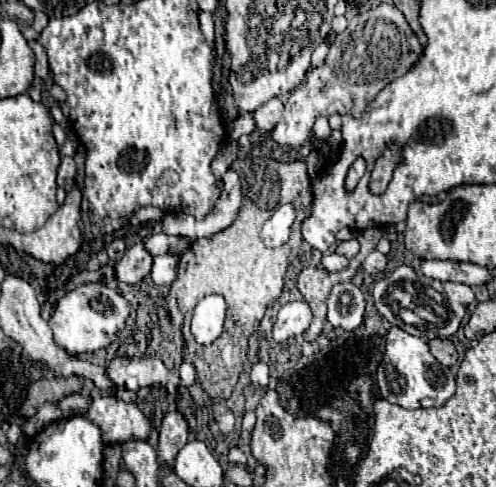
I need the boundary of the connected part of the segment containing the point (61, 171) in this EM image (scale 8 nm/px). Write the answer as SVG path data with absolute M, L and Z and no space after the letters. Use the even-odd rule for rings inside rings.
M62 156L62 162L60 162L60 168L58 168L58 176L56 176L58 186L64 188L66 180L70 180L74 176L76 176L76 164L74 164L74 160L68 158L68 156Z

